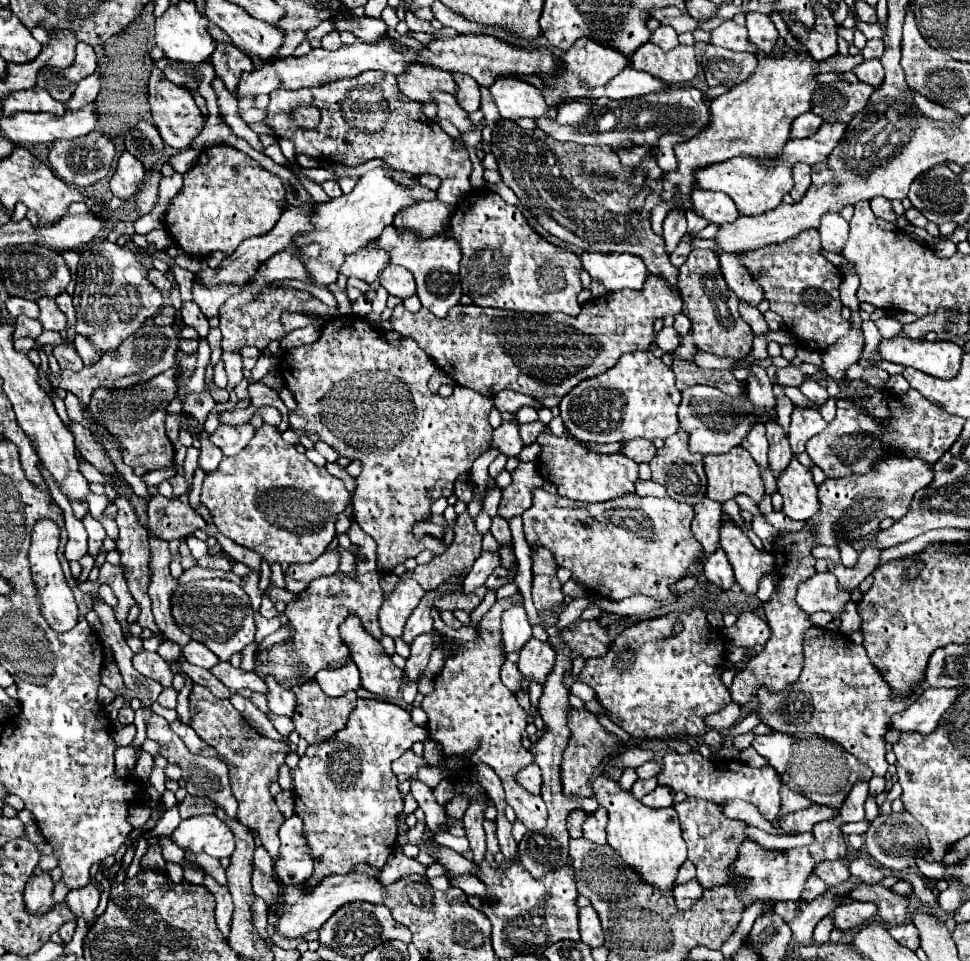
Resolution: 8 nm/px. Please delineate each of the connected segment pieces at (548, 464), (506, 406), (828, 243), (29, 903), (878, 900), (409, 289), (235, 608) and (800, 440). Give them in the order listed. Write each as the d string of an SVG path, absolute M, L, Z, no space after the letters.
M550 430L538 436L538 442L542 444L542 452L538 456L538 470L544 480L548 474L548 480L556 484L560 496L580 502L604 502L626 492L634 492L634 482L638 480L638 464L634 460L622 454L588 452L574 438L558 438Z
M502 390L494 396L494 406L500 408L500 412L510 412L516 414L522 406L534 406L540 408L540 404L534 398L528 398L524 394L514 394L512 390Z
M832 212L832 214L826 214L822 218L822 224L818 228L820 232L820 240L822 240L822 248L828 250L828 252L836 252L840 254L844 244L846 244L846 236L848 236L848 222Z
M42 872L40 876L32 876L28 880L24 890L24 902L32 916L42 916L50 912L50 908L54 906L52 890L54 890L54 882L50 878L50 872Z
M860 884L860 886L852 888L850 896L854 900L860 900L860 902L878 904L878 912L882 914L882 920L886 924L902 924L906 920L906 916L910 914L908 898L906 896L896 896L894 892L890 892L882 884L876 884L876 886Z
M386 266L384 272L380 274L380 286L388 290L388 294L398 296L398 298L410 298L416 294L416 286L414 286L414 278L412 272L402 268L402 266Z
M224 578L194 580L190 584L178 586L174 590L172 616L192 640L206 644L220 660L230 660L232 654L254 642L256 626L250 596L242 590L242 586Z
M794 408L792 412L792 422L790 422L790 432L788 432L788 440L792 446L794 454L802 454L804 452L804 444L820 434L826 428L824 418L820 416L818 408Z

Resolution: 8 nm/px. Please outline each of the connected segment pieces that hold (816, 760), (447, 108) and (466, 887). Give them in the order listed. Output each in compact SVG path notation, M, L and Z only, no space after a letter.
M770 732L766 736L756 736L752 746L758 754L768 758L770 766L780 774L780 778L788 784L790 790L814 800L816 804L840 808L856 780L872 778L870 768L860 764L854 756L850 756L850 752L846 752L834 740L822 738L818 734Z
M434 92L434 100L438 104L438 116L450 120L460 132L474 130L474 124L468 118L468 112L458 104L458 100L446 92Z
M462 876L462 880L452 880L452 884L458 886L458 888L462 888L468 896L478 896L478 898L482 898L482 896L488 894L484 882L478 880L478 876Z

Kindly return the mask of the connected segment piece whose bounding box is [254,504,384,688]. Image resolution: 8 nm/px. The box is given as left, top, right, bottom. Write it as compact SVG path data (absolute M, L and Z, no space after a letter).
M350 504L344 512L352 521L350 530L346 532L348 538L362 546L362 554L358 558L358 576L352 580L344 576L342 572L336 572L332 576L324 576L318 580L312 580L310 586L300 594L296 602L288 602L286 616L294 626L294 646L274 646L270 650L262 650L258 656L258 666L254 668L258 676L272 674L284 688L294 688L302 684L308 678L314 678L318 670L342 664L348 658L348 648L338 636L338 626L348 614L358 614L362 618L364 628L374 636L380 638L380 624L378 624L378 610L384 602L382 588L378 584L378 568L376 568L376 542L370 534L362 532L358 522L353 520L353 508Z

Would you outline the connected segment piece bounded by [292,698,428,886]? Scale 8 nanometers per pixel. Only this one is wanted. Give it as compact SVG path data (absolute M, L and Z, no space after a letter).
M358 698L356 708L350 712L348 726L338 732L338 736L328 742L308 746L306 754L300 758L298 768L292 770L294 812L304 822L304 832L312 854L322 860L306 886L314 886L318 880L330 874L348 874L354 864L360 862L368 862L376 868L386 864L386 858L392 854L396 844L396 814L402 812L402 796L398 792L398 780L390 770L390 764L410 750L414 742L424 742L426 738L428 732L424 728L416 728L408 710L402 706L378 698Z

